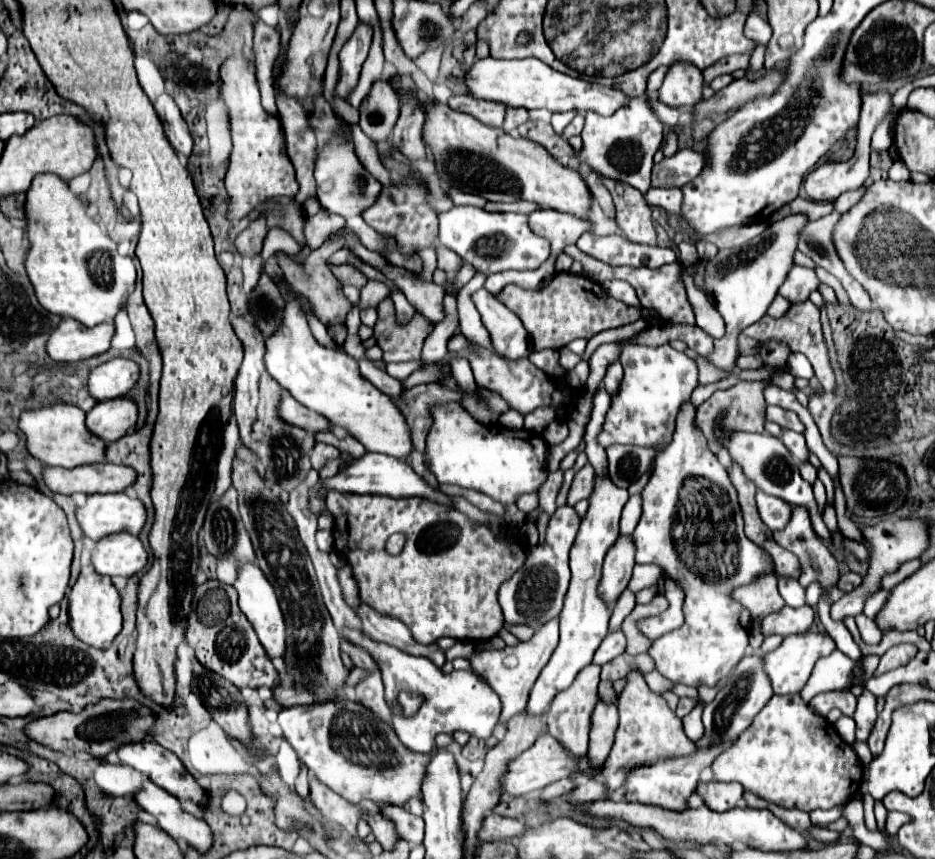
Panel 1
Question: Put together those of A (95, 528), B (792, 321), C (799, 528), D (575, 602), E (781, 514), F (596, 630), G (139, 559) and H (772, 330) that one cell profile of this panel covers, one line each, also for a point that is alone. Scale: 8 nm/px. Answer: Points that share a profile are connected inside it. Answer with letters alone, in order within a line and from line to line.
A
B H
C
D F
E
G

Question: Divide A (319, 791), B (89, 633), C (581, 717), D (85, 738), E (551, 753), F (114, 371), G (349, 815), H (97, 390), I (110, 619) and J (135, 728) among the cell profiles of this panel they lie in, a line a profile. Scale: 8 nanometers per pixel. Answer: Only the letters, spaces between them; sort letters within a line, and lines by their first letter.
A G
B I
C
D J
E
F H

